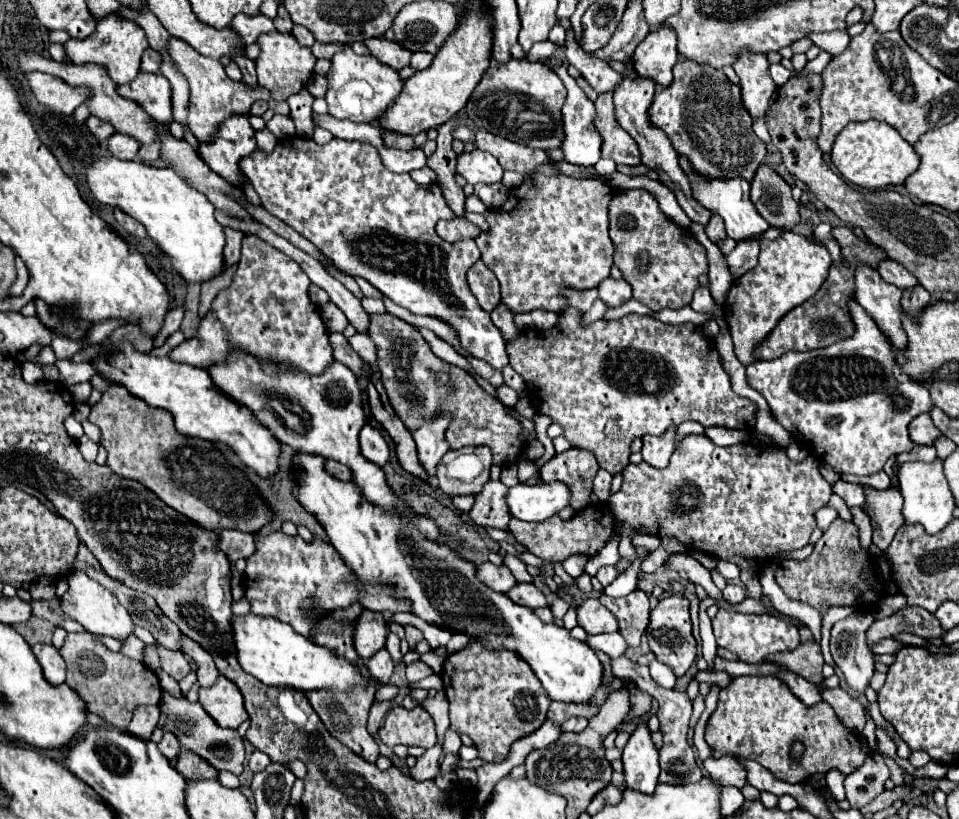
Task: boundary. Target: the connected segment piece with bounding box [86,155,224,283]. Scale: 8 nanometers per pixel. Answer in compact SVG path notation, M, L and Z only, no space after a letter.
M110 155L88 165L86 183L96 201L118 207L140 221L150 239L172 259L174 269L186 281L204 283L220 273L224 265L224 229L214 219L214 205L172 167L158 169L142 161L122 161Z

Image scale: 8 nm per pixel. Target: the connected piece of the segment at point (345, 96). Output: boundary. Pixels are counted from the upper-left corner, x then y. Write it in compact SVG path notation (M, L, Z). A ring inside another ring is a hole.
M346 47L336 51L330 63L332 67L326 75L328 91L324 99L328 103L328 113L336 119L350 119L354 123L372 123L390 107L390 103L402 91L402 79L398 71L380 63L372 55L356 55L350 47Z

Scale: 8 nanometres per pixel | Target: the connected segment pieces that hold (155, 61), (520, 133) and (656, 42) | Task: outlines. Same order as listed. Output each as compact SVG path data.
M146 49L144 55L142 55L142 65L140 65L140 71L148 71L148 73L158 73L158 67L160 67L160 53L156 53L154 49Z
M490 59L482 81L470 95L464 111L482 131L500 135L508 141L532 149L556 149L562 145L562 115L560 107L566 99L566 87L560 77L540 61L512 59L504 65Z
M666 27L656 29L656 33L648 33L634 51L634 71L662 87L672 83L672 67L676 61L676 33Z

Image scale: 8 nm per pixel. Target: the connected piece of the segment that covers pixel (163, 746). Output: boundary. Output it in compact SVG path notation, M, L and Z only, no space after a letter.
M164 731L164 737L162 737L162 741L158 743L158 749L160 749L160 753L162 753L164 757L170 759L170 763L174 763L176 757L178 757L178 753L180 753L180 743L176 741L176 735L174 735L174 733Z

